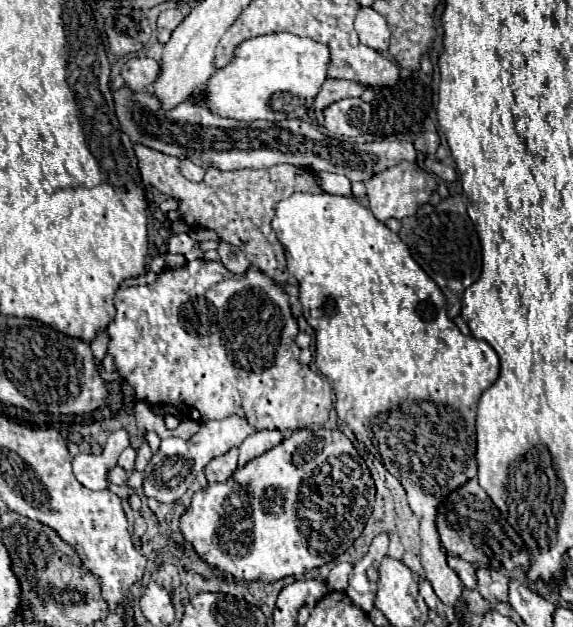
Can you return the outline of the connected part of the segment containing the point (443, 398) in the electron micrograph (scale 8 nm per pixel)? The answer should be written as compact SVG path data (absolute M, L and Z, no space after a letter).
M292 193L290 197L282 199L276 207L276 217L272 221L272 229L276 231L278 239L284 243L286 251L288 251L288 271L298 279L300 283L300 303L304 307L304 317L308 321L308 325L315 331L314 340L316 341L316 349L314 353L314 363L318 367L318 371L322 375L326 375L332 383L334 383L334 393L336 393L336 413L338 417L354 431L356 439L360 443L366 443L366 447L370 447L370 443L374 443L374 439L378 441L378 453L382 457L384 467L404 485L406 497L408 497L408 505L414 511L414 515L420 517L420 539L422 539L422 567L426 571L426 579L432 583L434 593L440 597L440 601L444 601L446 605L462 605L460 603L460 579L458 575L448 567L446 563L446 551L440 543L438 537L438 529L436 529L436 511L438 505L444 501L444 497L448 497L448 493L452 493L454 489L458 489L460 485L464 485L468 479L476 477L478 473L478 465L476 465L476 431L474 431L474 421L476 421L476 403L480 399L480 395L498 379L500 373L500 361L496 351L482 339L476 339L472 335L462 335L460 329L456 327L454 321L448 319L446 313L446 299L440 291L440 287L422 271L422 267L412 259L408 247L400 241L400 237L396 233L392 233L384 223L380 223L372 211L358 203L354 197L340 197L340 195L328 195L328 193L320 193L320 195L310 195L310 193Z

